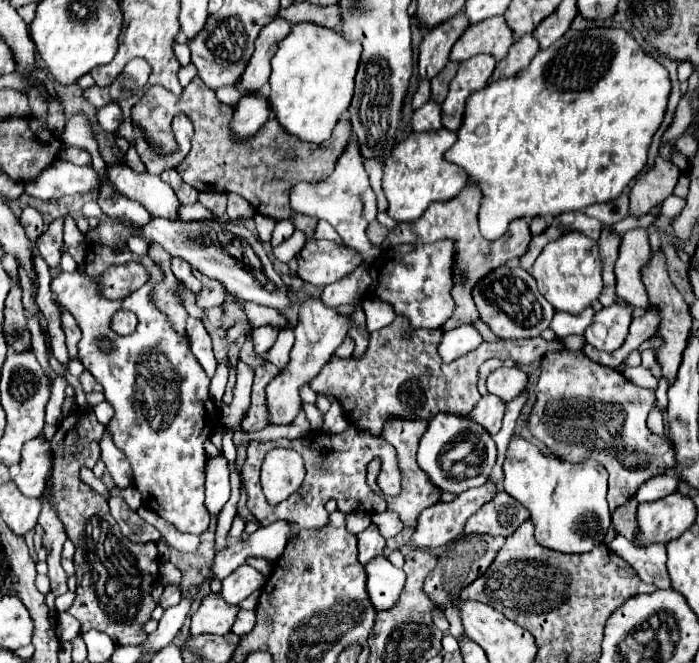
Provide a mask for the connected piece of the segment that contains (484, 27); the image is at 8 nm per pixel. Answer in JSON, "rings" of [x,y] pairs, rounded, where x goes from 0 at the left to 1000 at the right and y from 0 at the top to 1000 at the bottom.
{"rings":[[[704,24],[684,36],[670,39],[670,45],[649,66],[644,90],[664,94],[687,78],[704,81],[710,90],[718,90],[724,87],[735,63],[738,57],[727,42],[727,36],[721,33],[721,24]]]}

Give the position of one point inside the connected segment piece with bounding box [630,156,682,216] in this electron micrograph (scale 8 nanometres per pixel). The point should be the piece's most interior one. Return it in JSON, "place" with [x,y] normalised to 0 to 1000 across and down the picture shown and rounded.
{"place":[934,282]}

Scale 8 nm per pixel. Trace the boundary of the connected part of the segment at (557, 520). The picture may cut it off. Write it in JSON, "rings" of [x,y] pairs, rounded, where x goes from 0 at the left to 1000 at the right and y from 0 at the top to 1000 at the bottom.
{"rings":[[[735,655],[721,691],[721,739],[758,769],[767,793],[767,817],[795,833],[844,833],[856,824],[873,793],[867,760],[870,712],[853,694],[813,700],[798,691],[781,691],[770,673]]]}

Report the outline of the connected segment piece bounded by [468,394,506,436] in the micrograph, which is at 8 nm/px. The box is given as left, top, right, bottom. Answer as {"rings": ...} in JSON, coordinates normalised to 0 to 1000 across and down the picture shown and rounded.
{"rings":[[[695,594],[670,627],[684,640],[690,640],[707,658],[718,643],[721,621],[724,621],[724,606],[715,606],[715,600],[710,600],[707,594]]]}

